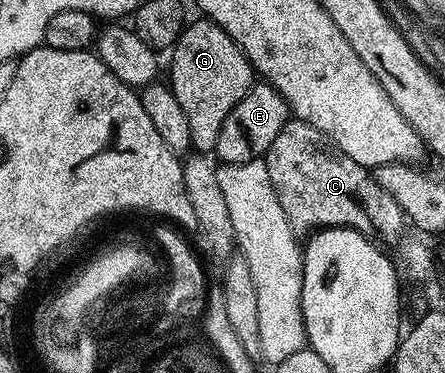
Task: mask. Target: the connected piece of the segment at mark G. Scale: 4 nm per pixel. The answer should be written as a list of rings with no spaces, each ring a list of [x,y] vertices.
[[[208,19],[200,20],[190,20],[173,42],[167,84],[179,107],[183,107],[183,115],[187,115],[187,127],[191,127],[190,146],[198,153],[209,155],[219,139],[223,119],[227,119],[231,107],[235,107],[235,103],[239,103],[239,99],[243,99],[255,84],[255,70],[223,27]]]

